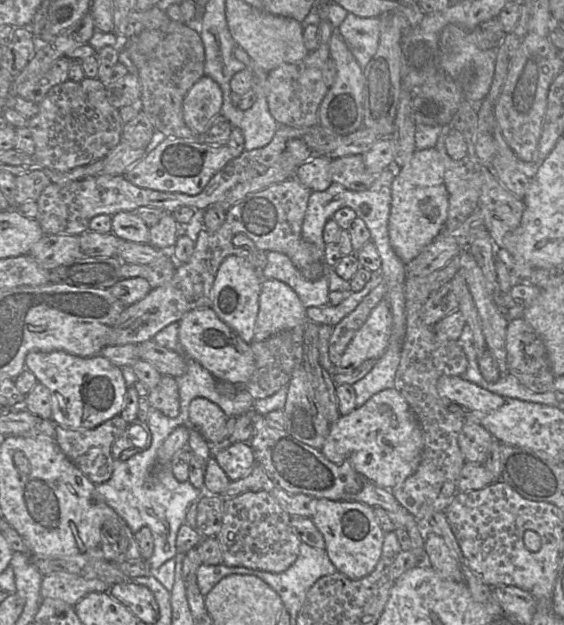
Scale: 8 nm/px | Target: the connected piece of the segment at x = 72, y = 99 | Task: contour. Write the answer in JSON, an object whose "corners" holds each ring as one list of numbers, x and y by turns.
{"corners":[[84,78,81,81,67,80,52,87,38,103,38,113,28,119,34,143,34,163,60,172,68,172,81,166,87,166,106,157,121,141,123,122,118,109,114,108,106,96,106,86,97,78]]}

